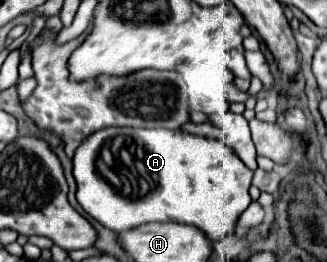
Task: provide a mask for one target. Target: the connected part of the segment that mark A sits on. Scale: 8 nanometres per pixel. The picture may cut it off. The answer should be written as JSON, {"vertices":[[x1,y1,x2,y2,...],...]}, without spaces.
{"vertices":[[105,128,99,130,75,150,73,176,77,182,77,202,101,226,123,232,147,222,191,224,205,232,213,242,225,240,235,232,241,212,251,204,251,170,221,140,191,136,183,130,165,128]]}

